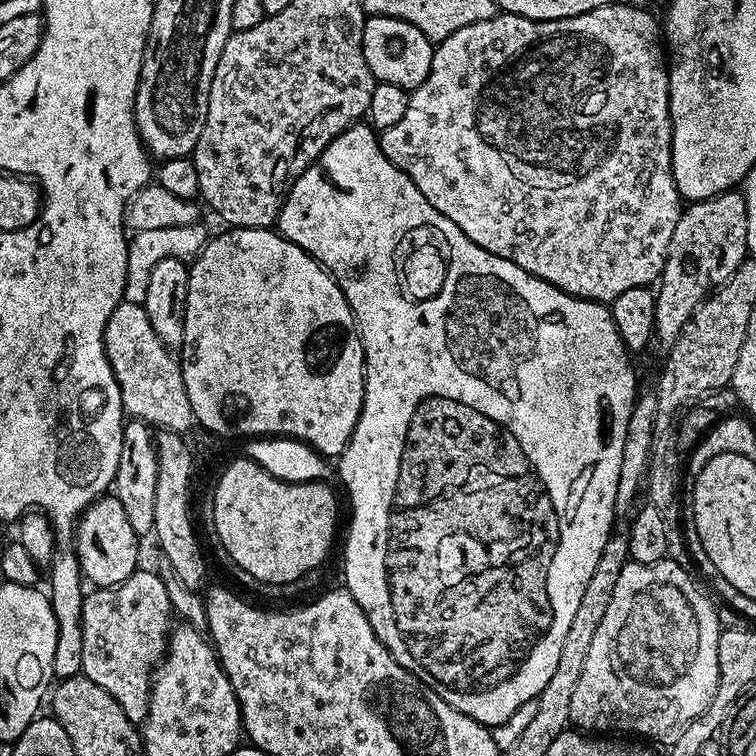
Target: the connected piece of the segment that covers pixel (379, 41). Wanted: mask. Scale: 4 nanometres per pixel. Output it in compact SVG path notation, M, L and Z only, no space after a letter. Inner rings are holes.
M369 15L365 19L362 30L362 54L366 54L366 66L370 66L373 78L379 83L402 86L409 90L422 86L422 82L426 82L426 78L430 74L433 51L433 41L428 40L426 34L422 34L422 30L418 30L418 26L414 26L402 18Z

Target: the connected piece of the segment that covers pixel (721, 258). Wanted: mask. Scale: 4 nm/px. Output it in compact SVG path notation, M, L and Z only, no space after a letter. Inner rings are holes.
M729 190L720 192L716 196L711 196L708 200L697 200L689 203L681 211L678 218L678 226L674 226L674 238L670 238L668 247L668 257L664 263L664 271L660 274L656 294L656 328L662 328L664 334L664 324L666 324L666 310L674 308L688 298L688 312L693 315L696 309L716 291L720 285L726 283L730 277L738 270L738 266L743 264L748 256L746 246L746 202L744 193L740 190Z

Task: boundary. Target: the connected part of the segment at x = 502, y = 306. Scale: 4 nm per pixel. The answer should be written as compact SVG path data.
M356 122L342 134L338 134L328 145L326 150L306 169L306 171L296 179L294 186L284 199L284 205L280 211L278 221L278 231L280 235L294 242L300 249L313 256L324 271L332 275L336 285L342 290L346 302L352 311L352 317L356 320L356 328L360 332L360 341L364 351L364 401L358 422L354 426L352 436L348 439L348 444L338 457L340 463L340 476L344 479L344 484L348 487L348 496L352 499L352 525L348 528L348 541L344 544L344 584L343 587L362 606L374 634L390 650L390 654L408 672L414 672L421 678L428 676L427 683L436 691L437 694L454 710L474 718L477 722L485 726L495 726L506 722L518 706L526 702L535 700L540 695L541 690L550 682L554 675L554 669L558 666L558 658L562 655L562 642L566 638L566 630L570 630L570 622L574 619L574 613L578 611L578 606L582 602L582 594L586 590L586 582L590 582L590 577L594 575L594 566L598 566L598 558L602 558L602 550L606 542L613 535L612 523L618 519L616 511L616 495L618 494L618 466L622 466L622 446L626 442L626 426L630 422L632 407L636 405L638 389L636 389L636 372L632 369L630 353L624 347L622 338L612 321L611 311L603 303L594 300L581 300L578 296L572 296L569 292L563 292L561 288L555 288L553 284L548 284L545 280L530 275L526 270L519 268L514 262L506 258L498 258L482 246L470 242L450 218L446 218L434 206L430 206L428 199L414 186L414 182L386 154L380 149L380 141L377 133L373 131L367 123Z

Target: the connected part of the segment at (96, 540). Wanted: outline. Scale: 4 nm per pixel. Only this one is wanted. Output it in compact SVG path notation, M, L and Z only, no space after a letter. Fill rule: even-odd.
M105 494L98 500L92 501L83 512L80 513L74 524L74 551L76 559L80 562L80 571L89 585L97 588L113 588L115 584L121 584L126 578L130 578L132 572L137 571L141 563L140 544L134 526L126 519L126 510L122 510L122 502L118 502L115 494Z

